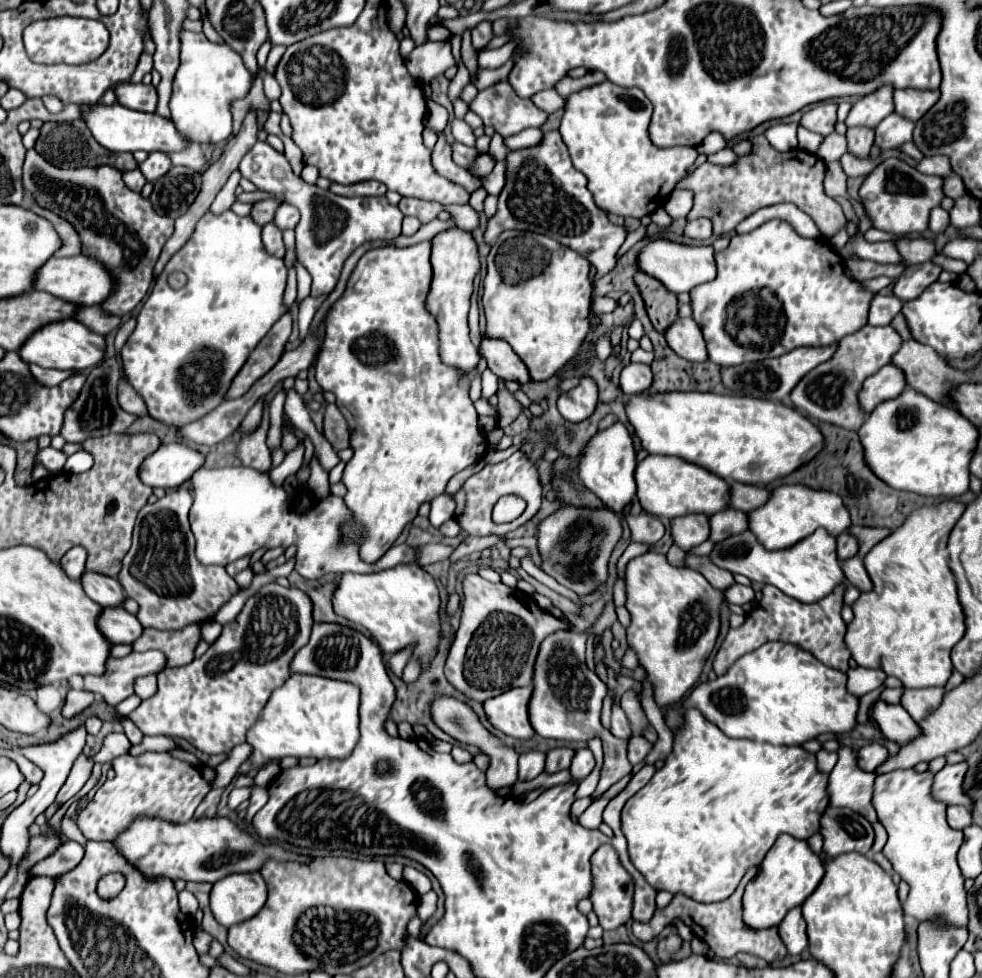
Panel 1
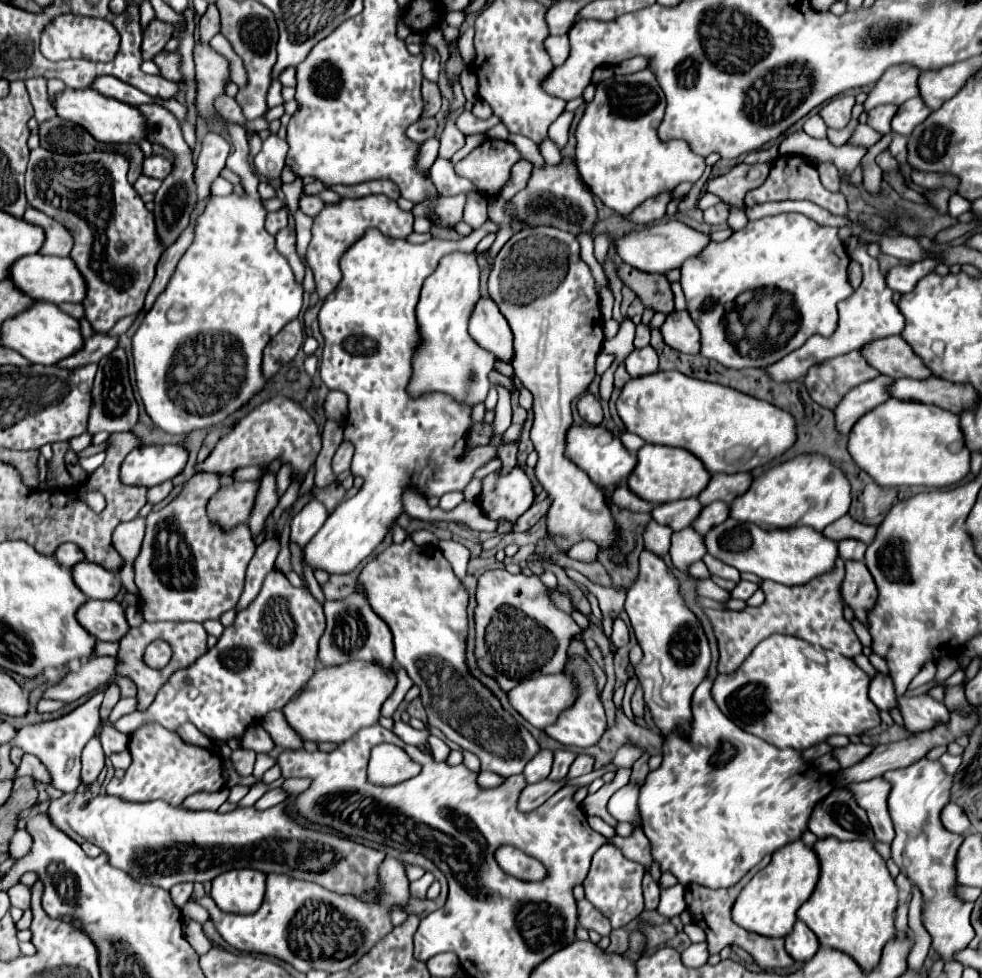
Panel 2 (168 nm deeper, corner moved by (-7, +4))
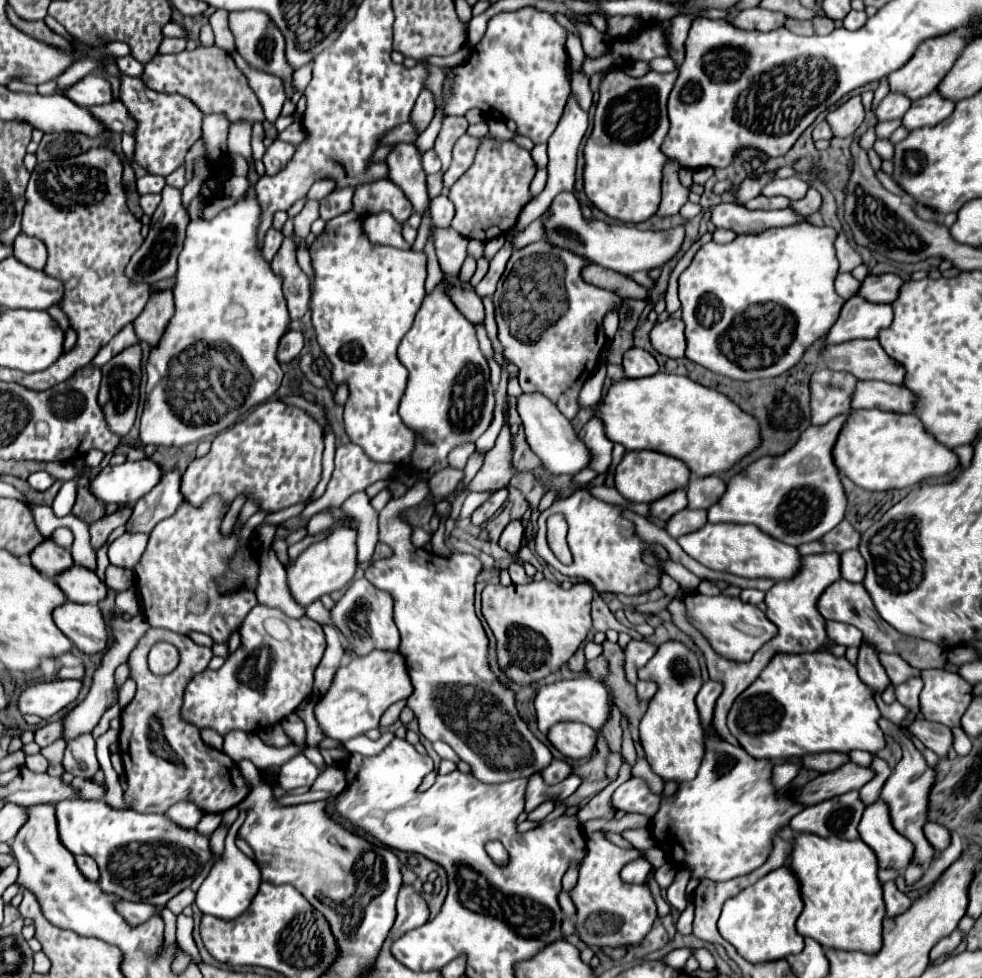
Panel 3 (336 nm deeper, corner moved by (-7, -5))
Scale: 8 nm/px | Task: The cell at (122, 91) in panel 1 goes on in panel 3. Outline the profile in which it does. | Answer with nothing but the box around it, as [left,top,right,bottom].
[61,74,113,108]

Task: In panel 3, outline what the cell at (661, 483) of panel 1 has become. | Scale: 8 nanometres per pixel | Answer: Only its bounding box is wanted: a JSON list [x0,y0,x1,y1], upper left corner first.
[615,450,689,502]

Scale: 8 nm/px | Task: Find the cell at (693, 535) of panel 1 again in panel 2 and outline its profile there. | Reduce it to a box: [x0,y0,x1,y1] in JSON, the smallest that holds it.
[651,499,703,531]

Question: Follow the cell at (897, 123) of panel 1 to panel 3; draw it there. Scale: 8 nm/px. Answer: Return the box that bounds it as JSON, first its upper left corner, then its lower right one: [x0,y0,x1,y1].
[903,90,955,130]

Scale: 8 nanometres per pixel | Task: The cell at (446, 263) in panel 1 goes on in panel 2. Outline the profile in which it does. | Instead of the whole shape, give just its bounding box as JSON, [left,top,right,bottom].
[411,251,495,405]

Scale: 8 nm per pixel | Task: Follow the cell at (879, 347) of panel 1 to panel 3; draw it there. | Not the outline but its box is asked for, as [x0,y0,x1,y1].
[811,368,857,426]

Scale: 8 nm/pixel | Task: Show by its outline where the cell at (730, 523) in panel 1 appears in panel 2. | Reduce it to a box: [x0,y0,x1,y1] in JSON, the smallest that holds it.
[693,501,731,535]

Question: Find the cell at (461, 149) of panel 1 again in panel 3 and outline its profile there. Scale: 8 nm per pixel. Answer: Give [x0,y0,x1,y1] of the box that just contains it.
[423,150,441,174]

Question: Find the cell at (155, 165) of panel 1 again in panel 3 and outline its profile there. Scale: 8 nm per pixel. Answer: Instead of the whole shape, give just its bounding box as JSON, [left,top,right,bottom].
[137,174,165,196]

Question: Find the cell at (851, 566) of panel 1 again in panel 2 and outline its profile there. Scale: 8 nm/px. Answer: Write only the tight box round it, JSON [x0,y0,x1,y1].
[841,561,877,623]

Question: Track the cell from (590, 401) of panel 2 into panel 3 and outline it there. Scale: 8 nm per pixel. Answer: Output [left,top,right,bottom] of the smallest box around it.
[579,418,613,474]

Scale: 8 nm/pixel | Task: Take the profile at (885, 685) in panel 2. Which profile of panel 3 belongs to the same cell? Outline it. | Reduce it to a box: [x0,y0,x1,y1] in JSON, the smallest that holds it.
[857,642,891,692]

